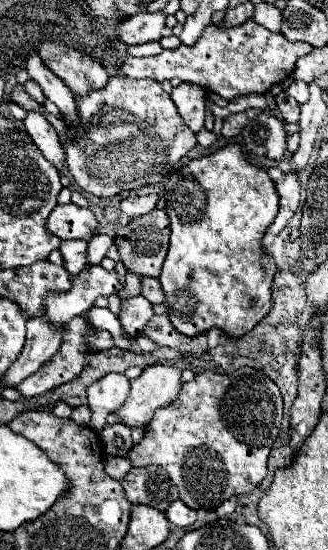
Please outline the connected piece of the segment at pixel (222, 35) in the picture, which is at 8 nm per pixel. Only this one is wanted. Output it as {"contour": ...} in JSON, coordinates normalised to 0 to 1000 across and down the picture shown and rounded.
{"contour":[[[771,35],[723,49],[631,45],[588,85],[546,82],[521,93],[491,93],[473,104],[387,104],[369,115],[369,129],[399,144],[552,144],[601,151],[625,162],[668,169],[680,180],[710,184],[759,169],[814,169],[838,151],[869,147],[912,104],[948,96],[942,78],[881,78],[857,60],[826,60],[820,53],[784,45]]]}

